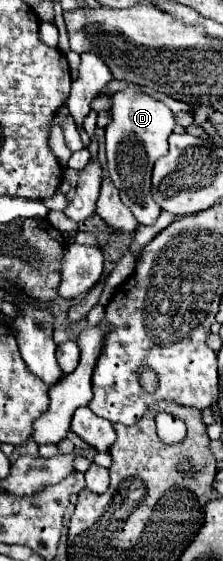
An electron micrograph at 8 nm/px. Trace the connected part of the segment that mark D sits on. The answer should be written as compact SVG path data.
M133 87L113 95L111 117L113 119L105 129L109 179L117 187L121 201L133 211L135 219L141 225L153 225L161 207L151 199L151 171L153 163L167 153L167 137L173 133L175 117L169 107Z

